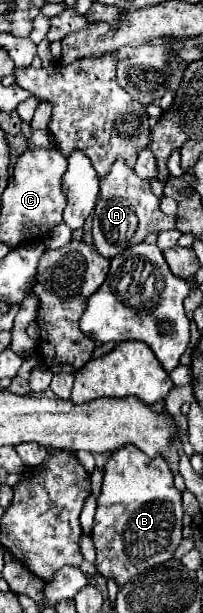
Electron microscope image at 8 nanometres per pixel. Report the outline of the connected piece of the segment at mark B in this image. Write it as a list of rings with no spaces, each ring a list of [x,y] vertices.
[[[125,446],[111,454],[109,462],[105,464],[105,478],[103,488],[97,498],[97,514],[93,524],[93,544],[97,550],[95,568],[99,574],[107,578],[115,578],[119,586],[127,584],[137,572],[143,572],[153,566],[161,566],[173,558],[175,548],[181,544],[181,492],[173,486],[173,474],[165,462],[165,458],[149,458],[137,446]]]

